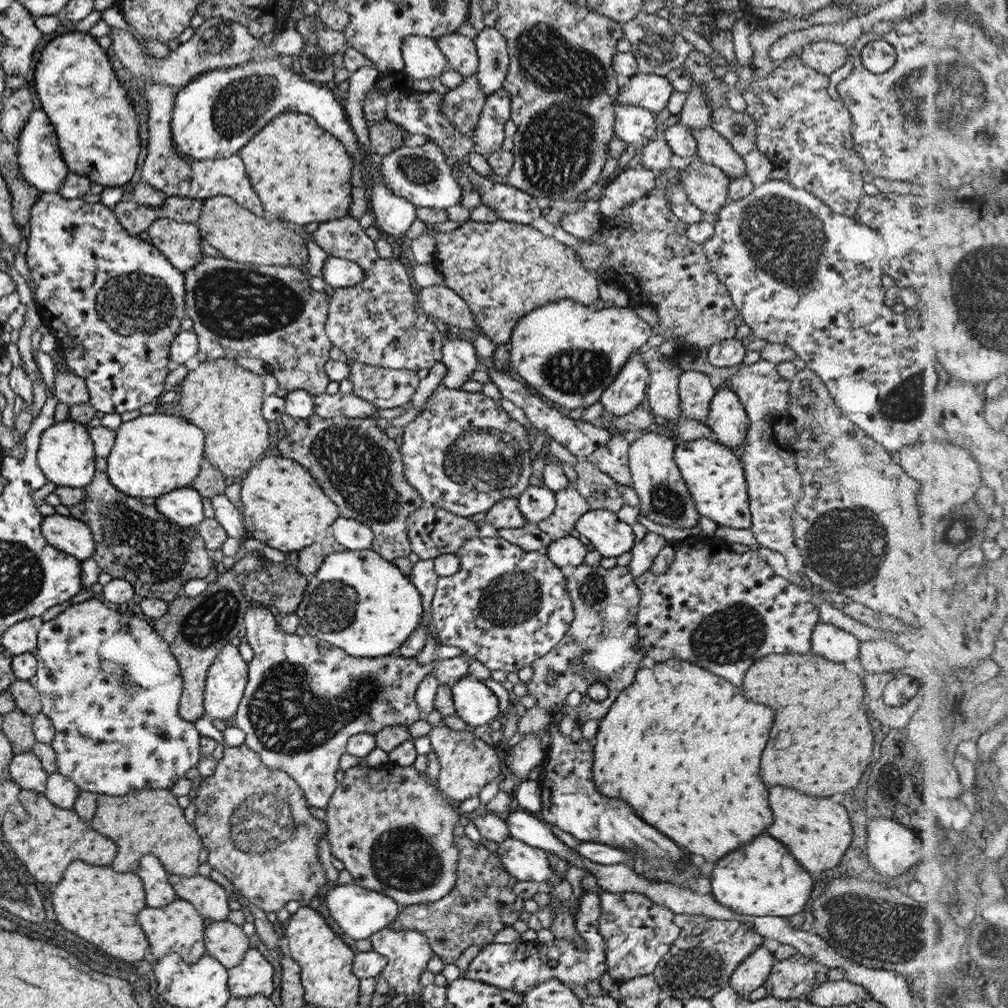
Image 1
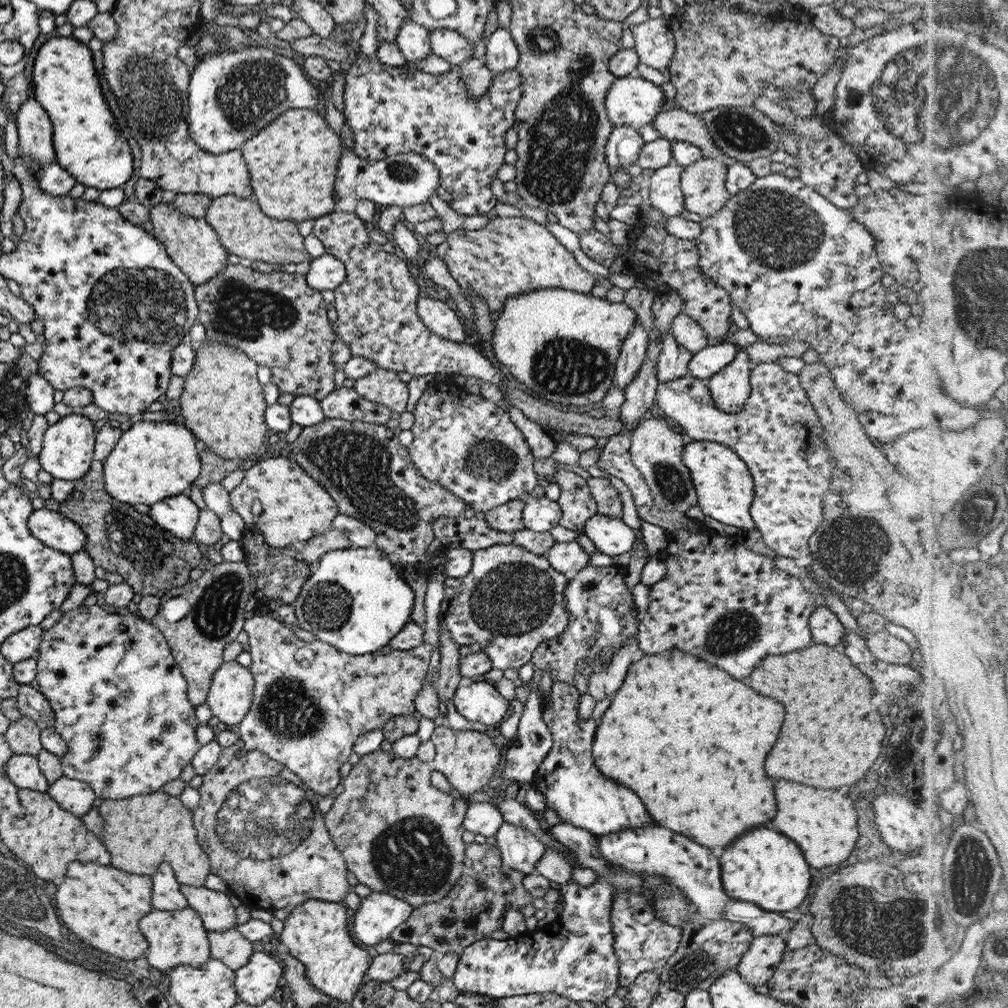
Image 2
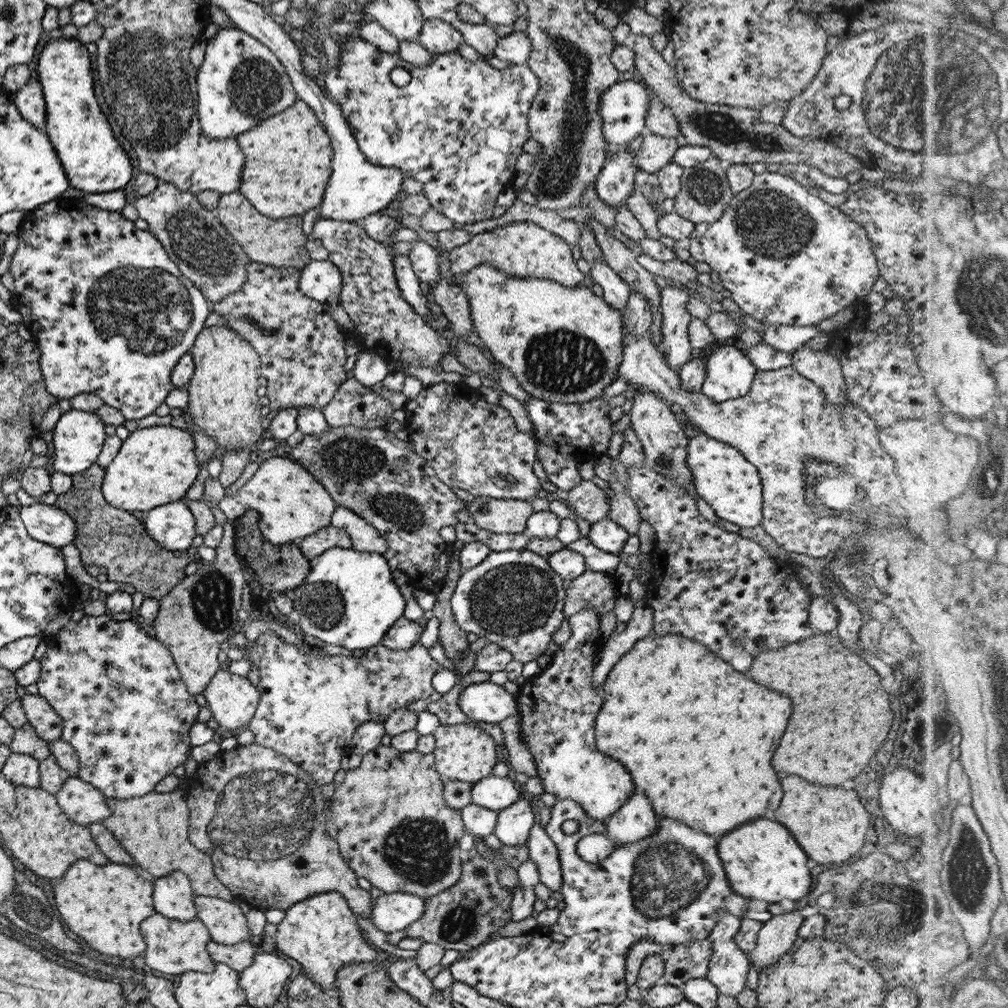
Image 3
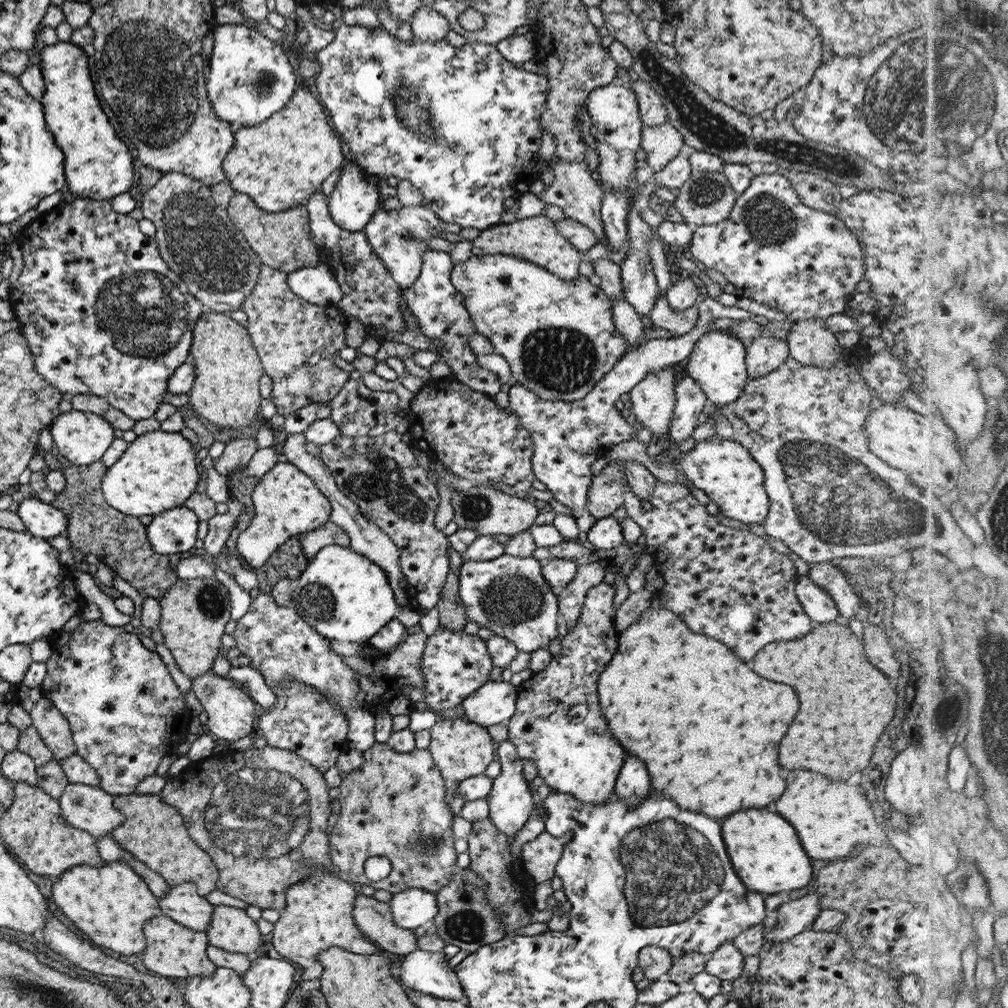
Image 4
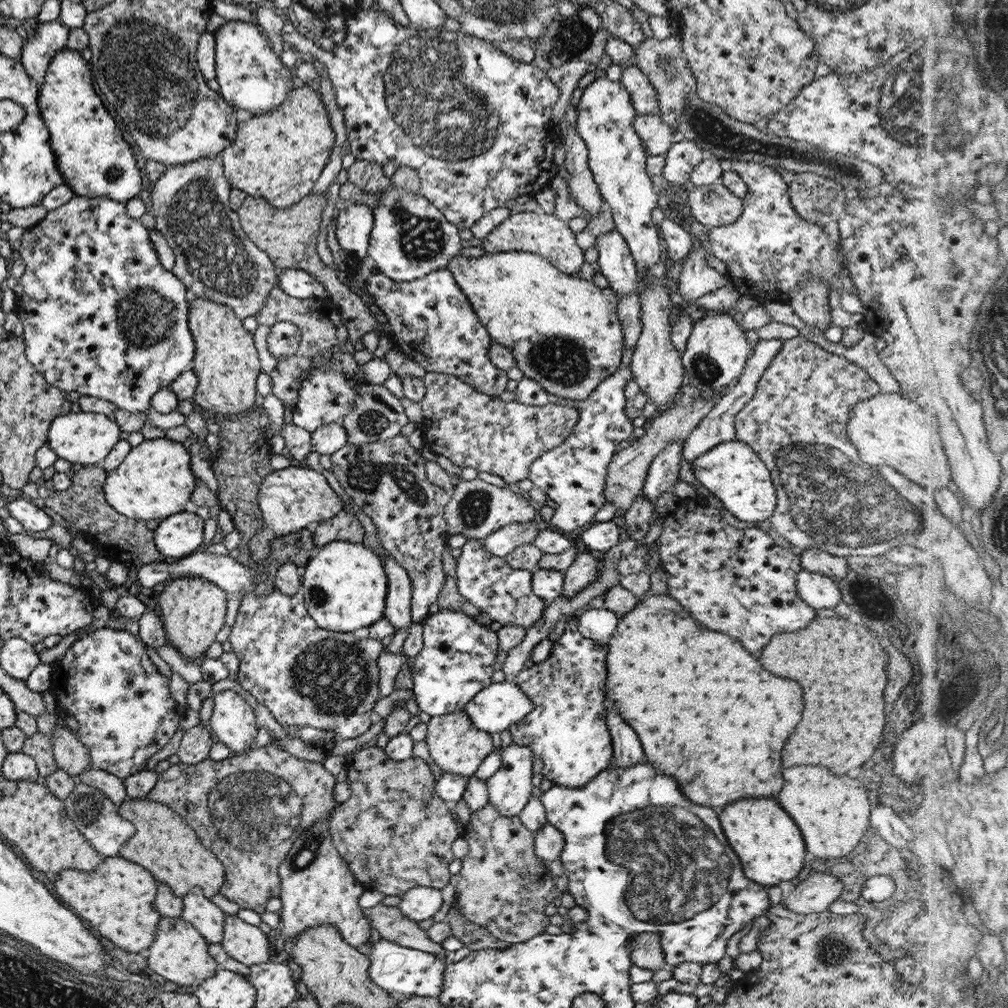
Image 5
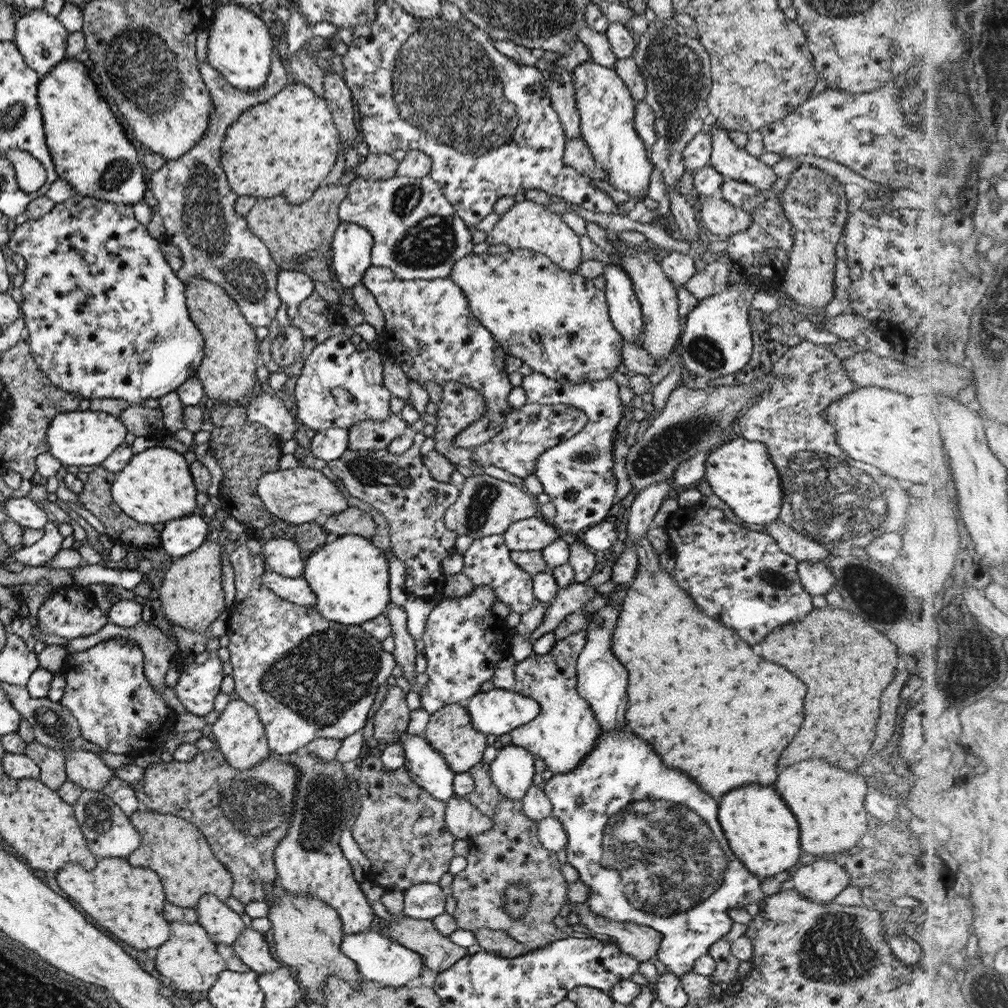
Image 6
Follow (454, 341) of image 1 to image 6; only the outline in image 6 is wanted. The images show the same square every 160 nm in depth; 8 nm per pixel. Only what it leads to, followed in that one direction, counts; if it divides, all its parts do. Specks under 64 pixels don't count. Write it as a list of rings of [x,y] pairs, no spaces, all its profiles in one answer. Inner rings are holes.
[[[428,174],[421,178],[393,175],[379,180],[355,177],[346,186],[346,195],[340,205],[340,221],[354,222],[371,233],[371,264],[389,269],[401,280],[448,277],[455,260],[471,253],[474,245],[469,228],[449,206],[449,202],[443,198],[442,190]]]

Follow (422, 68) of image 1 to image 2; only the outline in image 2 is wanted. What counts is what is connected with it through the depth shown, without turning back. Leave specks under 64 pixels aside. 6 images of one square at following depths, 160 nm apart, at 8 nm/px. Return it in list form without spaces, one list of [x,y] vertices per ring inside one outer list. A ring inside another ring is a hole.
[[[407,19],[399,27],[394,40],[407,64],[417,64],[431,53],[428,30],[411,19]]]

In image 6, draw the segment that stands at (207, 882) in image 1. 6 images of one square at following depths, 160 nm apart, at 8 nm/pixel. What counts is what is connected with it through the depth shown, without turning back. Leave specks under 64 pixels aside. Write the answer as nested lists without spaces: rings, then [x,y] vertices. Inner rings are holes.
[[[251,927],[244,928],[237,935],[236,941],[230,948],[245,966],[257,974],[266,970],[277,970],[281,966],[280,962],[271,958],[264,935]]]

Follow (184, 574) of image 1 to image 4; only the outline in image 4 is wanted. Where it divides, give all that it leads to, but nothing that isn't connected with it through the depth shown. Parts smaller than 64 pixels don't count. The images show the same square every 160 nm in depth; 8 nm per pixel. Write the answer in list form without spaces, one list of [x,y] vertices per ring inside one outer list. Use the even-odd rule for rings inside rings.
[[[99,460],[85,466],[71,465],[71,468],[62,470],[65,487],[54,494],[50,505],[66,514],[67,528],[63,536],[73,546],[77,559],[92,554],[99,562],[108,565],[115,575],[133,586],[141,596],[159,600],[178,576],[169,567],[167,556],[156,554],[150,548],[146,526],[133,516],[119,514],[104,501],[100,484],[106,469],[101,463]]]

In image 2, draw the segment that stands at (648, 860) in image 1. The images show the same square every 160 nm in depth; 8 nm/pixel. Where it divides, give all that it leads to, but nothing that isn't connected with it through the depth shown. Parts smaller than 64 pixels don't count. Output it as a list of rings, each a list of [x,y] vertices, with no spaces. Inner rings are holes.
[[[553,681],[549,696],[544,698],[544,703],[542,700],[541,718],[550,732],[552,747],[539,763],[531,782],[543,794],[545,810],[553,810],[561,821],[596,837],[651,824],[639,797],[626,786],[603,777],[596,769],[590,753],[595,721],[591,717],[587,720],[578,717],[578,697],[575,686]]]

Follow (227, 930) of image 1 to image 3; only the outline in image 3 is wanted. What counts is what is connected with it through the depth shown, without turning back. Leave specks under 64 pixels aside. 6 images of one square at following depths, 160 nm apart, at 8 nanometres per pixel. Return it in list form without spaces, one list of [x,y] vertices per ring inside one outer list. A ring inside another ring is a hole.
[[[210,940],[206,945],[206,950],[214,963],[226,964],[235,972],[241,972],[253,962],[254,951],[249,940],[242,940],[230,946]]]

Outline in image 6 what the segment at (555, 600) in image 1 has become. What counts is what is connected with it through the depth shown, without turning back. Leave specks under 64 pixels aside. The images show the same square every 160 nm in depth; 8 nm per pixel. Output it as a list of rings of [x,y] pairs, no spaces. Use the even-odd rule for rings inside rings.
[[[501,535],[485,536],[473,539],[469,548],[463,552],[463,573],[474,587],[489,587],[494,592],[496,601],[509,606],[509,614],[521,614],[528,611],[536,598],[532,593],[532,576],[521,570],[510,557],[510,552]]]

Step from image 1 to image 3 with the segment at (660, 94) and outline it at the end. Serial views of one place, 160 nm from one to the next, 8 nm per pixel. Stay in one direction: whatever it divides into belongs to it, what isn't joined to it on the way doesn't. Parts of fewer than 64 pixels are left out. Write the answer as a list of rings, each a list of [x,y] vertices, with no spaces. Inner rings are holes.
[[[639,79],[618,80],[603,91],[599,97],[598,113],[602,122],[601,132],[604,141],[610,147],[627,145],[634,138],[645,132],[644,118],[648,99],[646,85]]]

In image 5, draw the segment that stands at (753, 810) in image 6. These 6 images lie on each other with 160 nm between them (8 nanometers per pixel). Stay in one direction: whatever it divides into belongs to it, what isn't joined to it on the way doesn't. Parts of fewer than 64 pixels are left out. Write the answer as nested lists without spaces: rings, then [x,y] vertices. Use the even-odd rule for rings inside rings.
[[[741,798],[737,802],[731,802],[729,806],[725,806],[721,810],[719,822],[721,822],[721,830],[728,845],[740,862],[742,873],[751,882],[764,888],[777,886],[782,881],[790,882],[801,870],[803,856],[805,856],[805,846],[803,846],[801,834],[799,834],[797,826],[793,824],[793,820],[771,798]]]

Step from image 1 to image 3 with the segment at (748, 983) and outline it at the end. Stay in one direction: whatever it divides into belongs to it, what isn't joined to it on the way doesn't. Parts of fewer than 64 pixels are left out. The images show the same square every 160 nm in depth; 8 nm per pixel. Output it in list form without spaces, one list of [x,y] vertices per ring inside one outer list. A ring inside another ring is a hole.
[[[793,910],[788,914],[771,916],[763,923],[757,932],[753,951],[747,954],[751,967],[758,971],[777,962],[793,944],[802,921],[799,912]]]

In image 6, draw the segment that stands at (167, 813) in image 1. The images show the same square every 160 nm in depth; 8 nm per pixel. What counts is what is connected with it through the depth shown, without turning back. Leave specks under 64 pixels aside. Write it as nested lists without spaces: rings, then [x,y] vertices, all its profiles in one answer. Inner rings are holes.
[[[140,807],[128,817],[135,830],[142,836],[139,846],[125,859],[131,866],[143,866],[153,870],[163,884],[165,901],[171,905],[181,906],[181,908],[191,908],[197,905],[197,899],[205,894],[213,895],[220,902],[230,897],[232,876],[231,873],[213,856],[210,846],[203,835],[189,821],[170,815],[149,811]]]

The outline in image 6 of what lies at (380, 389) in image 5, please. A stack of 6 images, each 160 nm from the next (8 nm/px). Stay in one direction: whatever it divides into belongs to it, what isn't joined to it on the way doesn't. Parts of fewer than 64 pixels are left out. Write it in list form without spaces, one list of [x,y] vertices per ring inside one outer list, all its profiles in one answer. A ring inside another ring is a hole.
[[[389,413],[383,421],[363,422],[347,429],[347,449],[357,450],[382,450],[387,449],[390,442],[409,431],[409,426],[403,423],[401,416]]]

